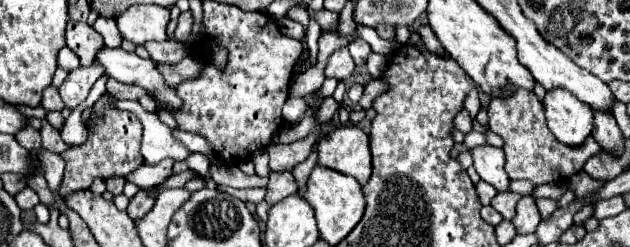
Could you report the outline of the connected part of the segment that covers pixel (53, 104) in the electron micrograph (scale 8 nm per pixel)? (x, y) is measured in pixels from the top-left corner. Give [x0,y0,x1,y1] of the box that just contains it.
[42,86,64,112]

